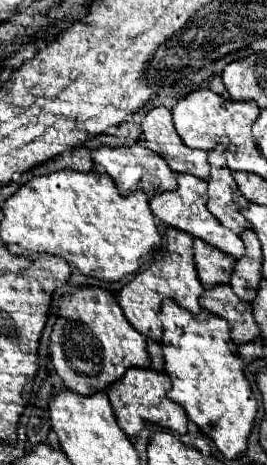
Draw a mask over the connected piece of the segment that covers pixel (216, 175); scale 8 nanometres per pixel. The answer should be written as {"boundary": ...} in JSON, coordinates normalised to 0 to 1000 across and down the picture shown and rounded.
{"boundary":[[[794,357],[772,391],[779,391],[779,434],[772,434],[779,452],[884,503],[899,503],[914,490],[936,490],[921,469],[899,460],[899,447],[914,447],[929,430],[899,417],[869,383],[869,370],[854,361]]]}

